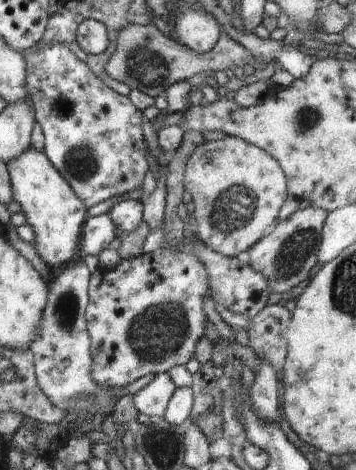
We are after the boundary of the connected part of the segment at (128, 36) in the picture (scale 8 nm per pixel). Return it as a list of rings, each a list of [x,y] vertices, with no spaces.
[[[150,23],[147,25],[130,25],[124,27],[118,32],[117,48],[110,57],[110,60],[106,63],[105,70],[108,76],[111,76],[118,82],[124,82],[128,84],[131,89],[137,88],[140,92],[147,92],[148,96],[164,96],[166,89],[172,86],[175,82],[184,79],[195,79],[201,77],[208,70],[232,70],[234,68],[252,68],[260,69],[262,63],[251,53],[251,51],[244,46],[240,45],[230,36],[222,36],[216,43],[216,46],[210,52],[207,53],[195,53],[193,50],[186,48],[186,46],[180,44],[174,38],[170,38],[162,34],[162,32],[155,27],[154,24]]]

